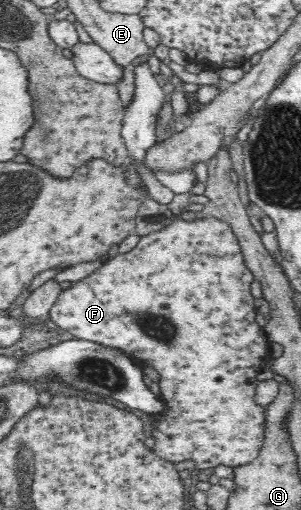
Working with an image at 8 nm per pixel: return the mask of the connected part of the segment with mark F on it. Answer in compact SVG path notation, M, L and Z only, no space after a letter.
M213 216L191 221L176 218L171 224L164 226L157 232L150 232L140 237L135 248L132 248L129 252L104 260L99 268L85 276L85 278L70 282L69 287L62 289L57 300L51 305L48 316L50 322L54 322L55 326L67 330L69 334L77 339L88 340L111 349L118 349L138 362L147 364L157 370L160 376L161 394L159 396L163 403L167 405L167 408L163 412L152 416L155 419L156 426L158 426L158 429L155 432L153 431L153 437L156 440L153 450L159 457L163 457L163 459L172 463L191 458L196 462L194 469L208 472L217 464L234 467L255 460L264 437L265 407L257 404L253 400L253 395L257 383L259 383L257 374L271 360L271 357L269 340L263 329L255 321L257 310L253 305L255 297L251 295L251 283L253 281L253 271L247 267L241 245L227 222L219 220L219 218L213 218Z

